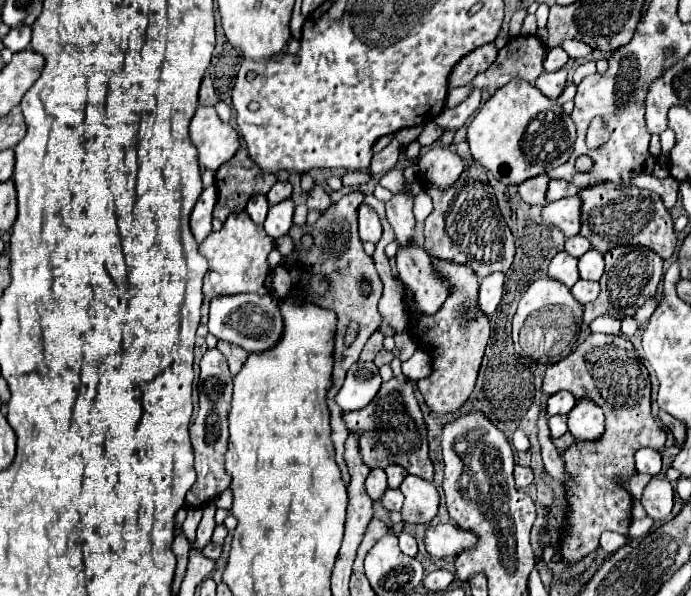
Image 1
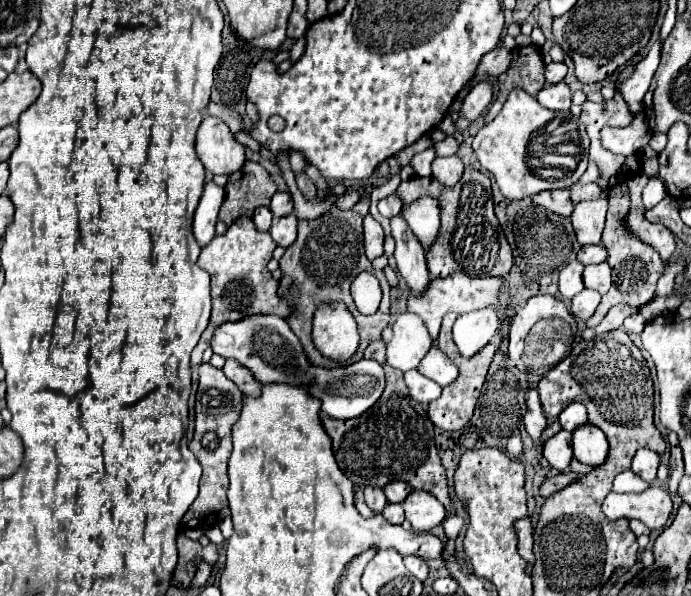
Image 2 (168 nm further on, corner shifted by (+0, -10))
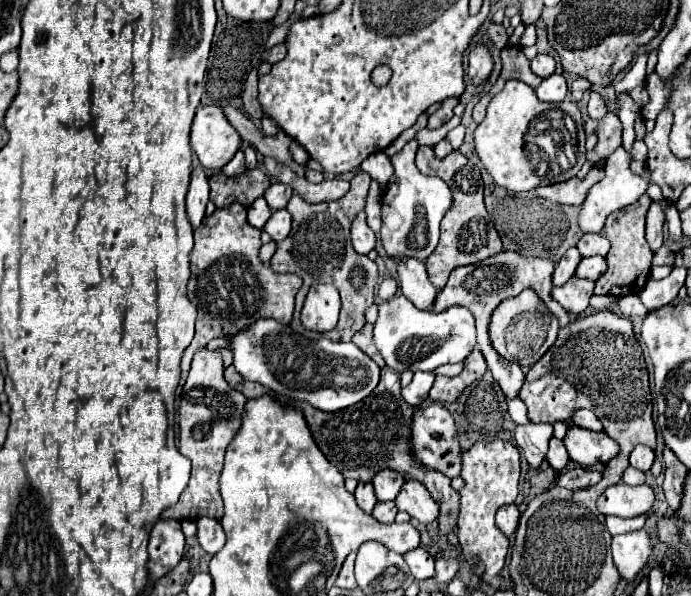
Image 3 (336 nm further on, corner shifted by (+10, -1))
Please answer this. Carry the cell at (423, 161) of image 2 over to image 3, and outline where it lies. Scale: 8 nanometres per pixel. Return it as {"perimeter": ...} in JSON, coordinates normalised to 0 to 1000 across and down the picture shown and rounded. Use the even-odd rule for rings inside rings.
{"perimeter":[[[590,237],[582,253],[567,260],[570,294],[553,327],[553,408],[559,424],[570,431],[605,431],[616,435],[634,411],[634,381],[643,357],[651,351],[651,317],[634,297],[611,294],[599,273],[605,253],[605,237]]]}

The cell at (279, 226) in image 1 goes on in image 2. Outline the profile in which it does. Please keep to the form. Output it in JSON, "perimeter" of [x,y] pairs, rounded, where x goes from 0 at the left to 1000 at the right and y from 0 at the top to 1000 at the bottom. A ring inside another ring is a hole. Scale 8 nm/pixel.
{"perimeter":[[[417,359],[417,362],[408,362],[408,366],[399,366],[394,383],[391,383],[391,393],[397,399],[397,406],[402,413],[411,413],[417,416],[425,403],[428,403],[428,362],[425,359]]]}

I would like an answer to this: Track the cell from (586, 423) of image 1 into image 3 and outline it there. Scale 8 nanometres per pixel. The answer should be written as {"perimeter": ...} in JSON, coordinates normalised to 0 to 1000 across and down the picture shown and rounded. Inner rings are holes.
{"perimeter":[[[834,713],[822,716],[816,747],[825,770],[845,784],[860,784],[865,777],[874,780],[894,760],[894,743],[889,743],[889,737],[883,737],[877,727],[842,720]]]}

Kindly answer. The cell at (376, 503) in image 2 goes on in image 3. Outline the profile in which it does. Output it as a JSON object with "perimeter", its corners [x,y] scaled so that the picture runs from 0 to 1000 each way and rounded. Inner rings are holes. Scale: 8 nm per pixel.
{"perimeter":[[[518,810],[515,824],[512,824],[512,834],[515,834],[515,844],[518,851],[527,857],[527,861],[538,861],[541,847],[544,847],[544,831],[541,831],[541,817],[538,810]]]}

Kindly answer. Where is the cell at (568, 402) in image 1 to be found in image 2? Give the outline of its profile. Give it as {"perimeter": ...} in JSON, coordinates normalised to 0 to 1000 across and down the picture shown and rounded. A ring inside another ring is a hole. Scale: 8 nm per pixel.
{"perimeter":[[[825,678],[810,698],[808,698],[810,711],[816,721],[822,725],[831,725],[834,718],[851,711],[851,698],[848,698],[848,685],[845,678]]]}

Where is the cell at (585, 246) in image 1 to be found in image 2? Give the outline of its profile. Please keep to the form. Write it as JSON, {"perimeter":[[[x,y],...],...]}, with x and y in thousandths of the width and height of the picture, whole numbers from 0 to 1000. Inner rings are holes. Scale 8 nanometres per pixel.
{"perimeter":[[[871,409],[863,413],[842,413],[836,423],[836,436],[842,443],[868,443],[880,433],[880,419]]]}

